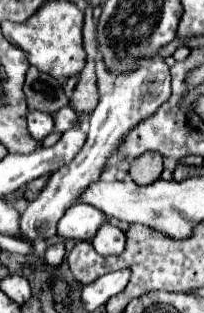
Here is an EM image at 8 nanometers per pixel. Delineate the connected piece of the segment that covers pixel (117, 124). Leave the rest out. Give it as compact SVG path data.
M165 61L143 63L125 75L117 75L111 93L99 97L99 103L91 113L91 125L83 149L75 155L73 161L69 161L51 175L45 189L23 211L21 229L27 239L35 241L55 237L59 217L63 217L65 209L75 203L75 199L83 193L83 189L87 189L91 181L97 181L101 177L105 157L111 155L111 151L121 143L121 139L129 129L133 129L143 117L155 113L155 109L159 109L159 105L167 101L169 91L171 91L171 75L169 65Z

